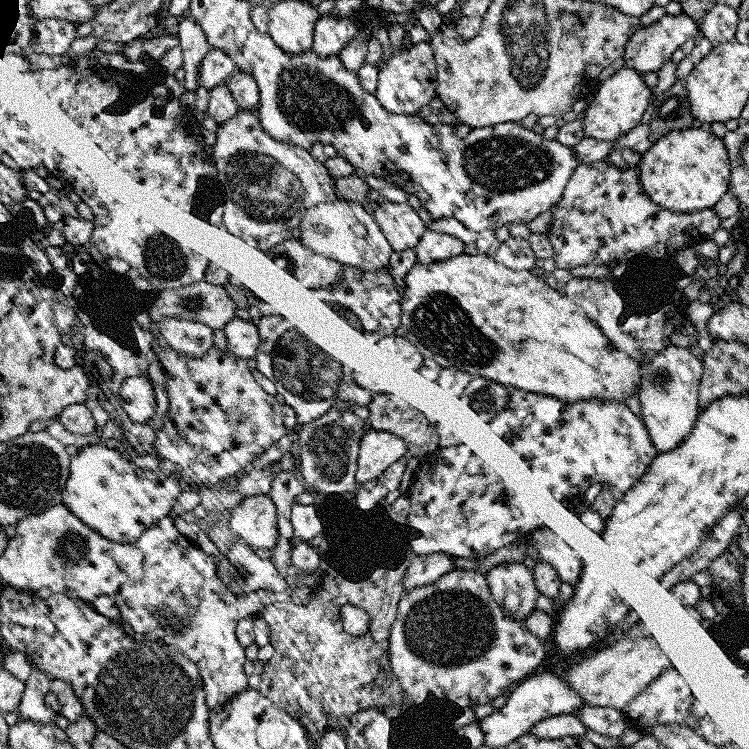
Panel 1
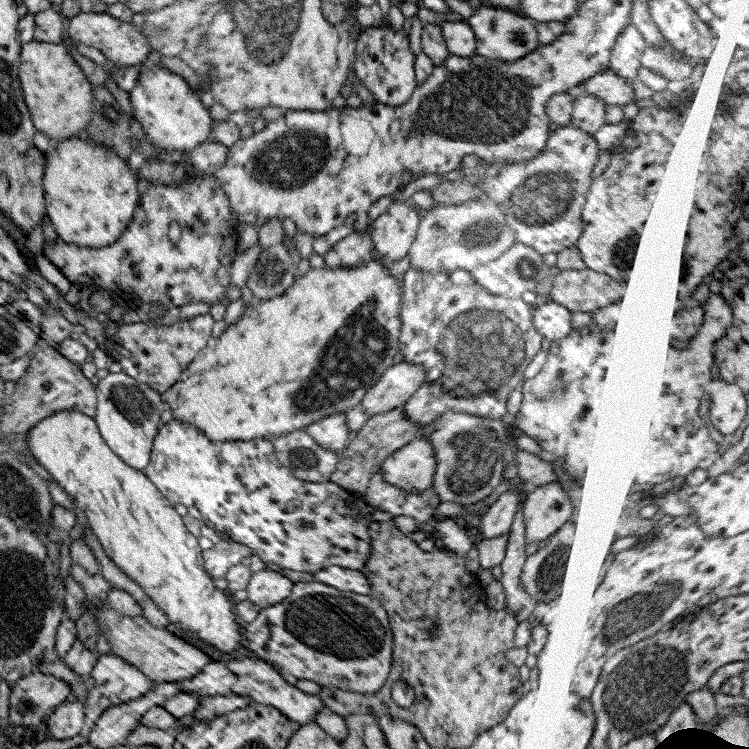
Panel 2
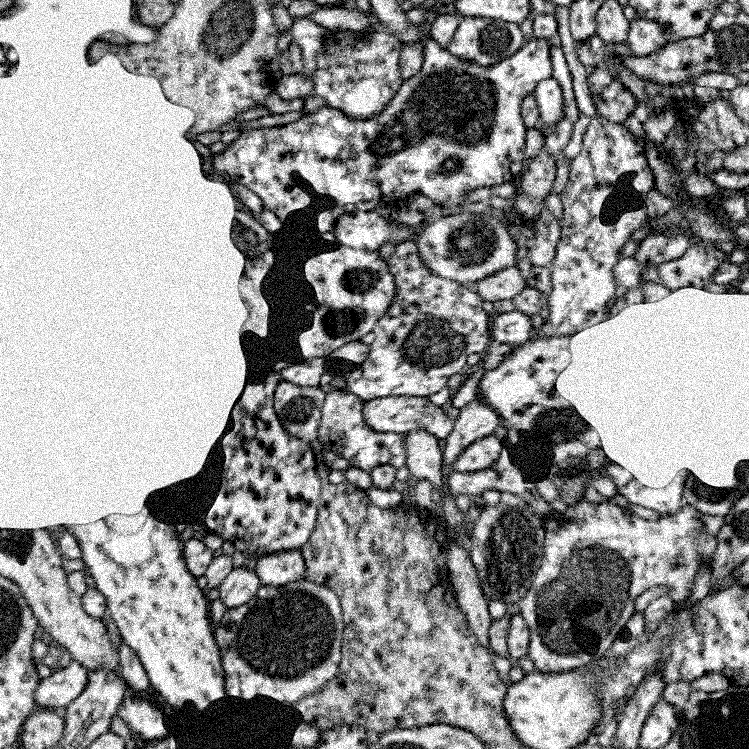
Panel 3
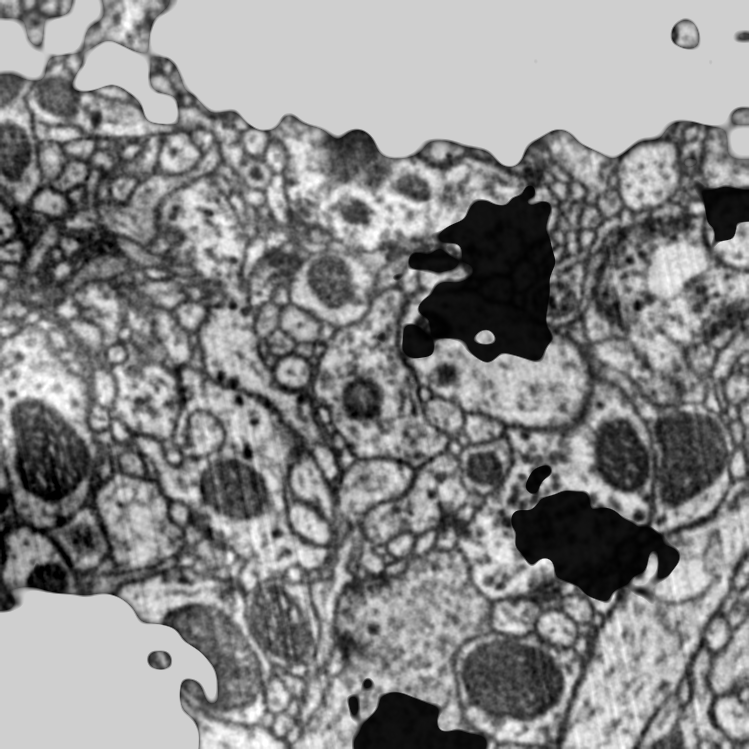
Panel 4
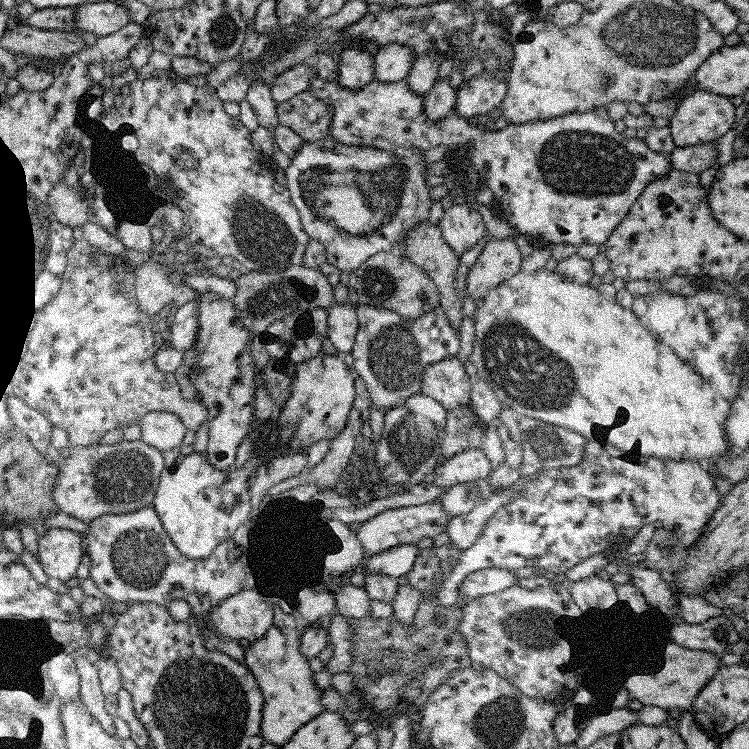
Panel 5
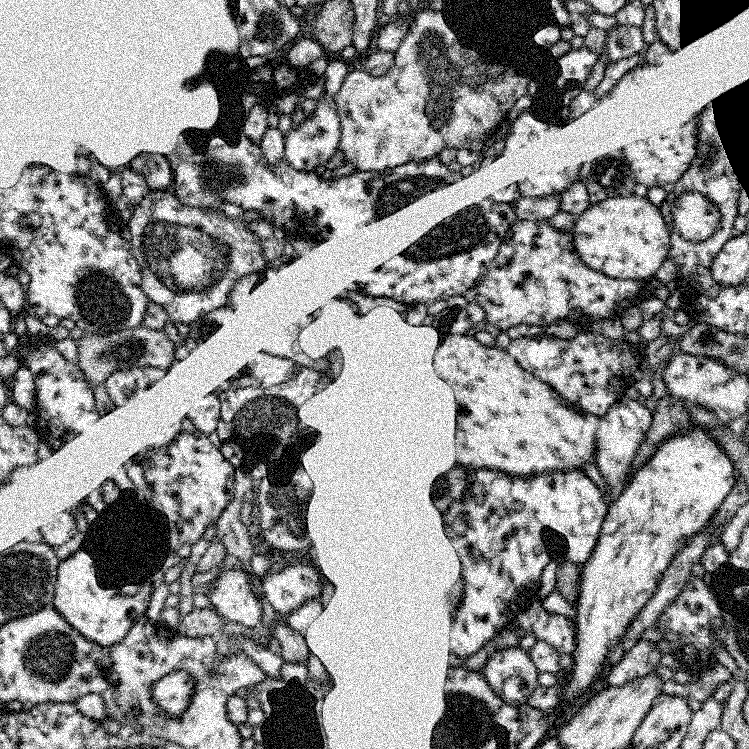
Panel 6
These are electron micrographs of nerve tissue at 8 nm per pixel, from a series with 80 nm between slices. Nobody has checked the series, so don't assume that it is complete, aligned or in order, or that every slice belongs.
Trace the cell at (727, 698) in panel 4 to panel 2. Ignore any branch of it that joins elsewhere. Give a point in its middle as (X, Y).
(33, 698)

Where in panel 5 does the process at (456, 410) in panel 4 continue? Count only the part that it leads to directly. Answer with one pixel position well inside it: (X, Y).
(448, 383)

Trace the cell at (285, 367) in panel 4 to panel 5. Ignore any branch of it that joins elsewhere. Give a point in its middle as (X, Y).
(342, 323)

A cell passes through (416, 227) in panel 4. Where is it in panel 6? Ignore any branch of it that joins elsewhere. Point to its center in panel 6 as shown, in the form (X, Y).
(431, 245)

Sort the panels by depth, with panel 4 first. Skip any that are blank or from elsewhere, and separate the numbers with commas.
4, 3, 2, 1, 6, 5

